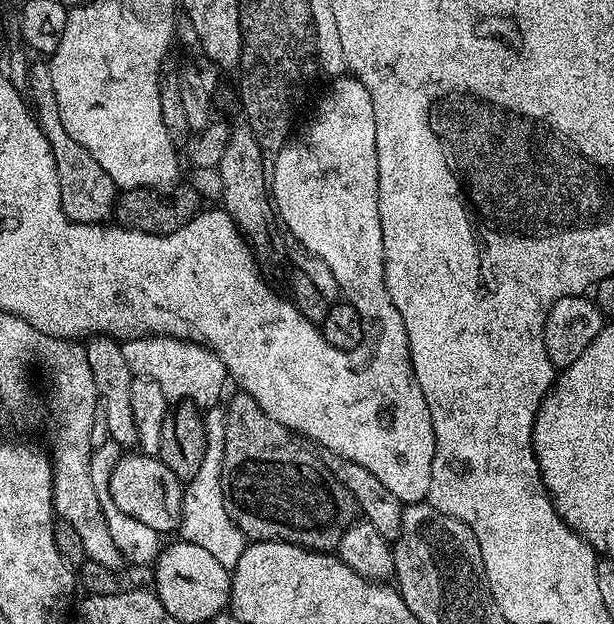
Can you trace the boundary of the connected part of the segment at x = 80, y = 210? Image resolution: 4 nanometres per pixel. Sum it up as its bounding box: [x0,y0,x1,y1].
[28,64,116,225]

